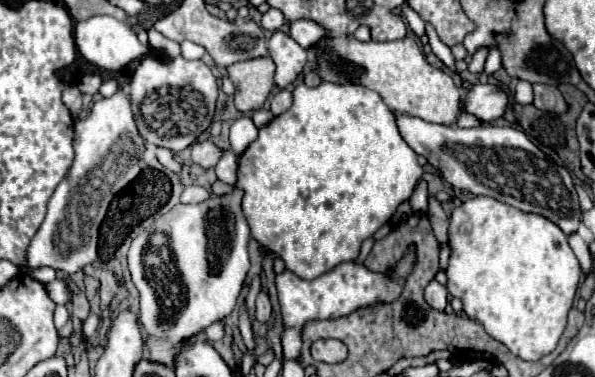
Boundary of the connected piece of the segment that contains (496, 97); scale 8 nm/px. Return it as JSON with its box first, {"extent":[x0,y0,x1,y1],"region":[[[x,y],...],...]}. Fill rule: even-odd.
{"extent":[461,84,507,122],"region":[[[475,84],[463,92],[461,108],[481,122],[493,122],[507,108],[507,94],[493,84]]]}

